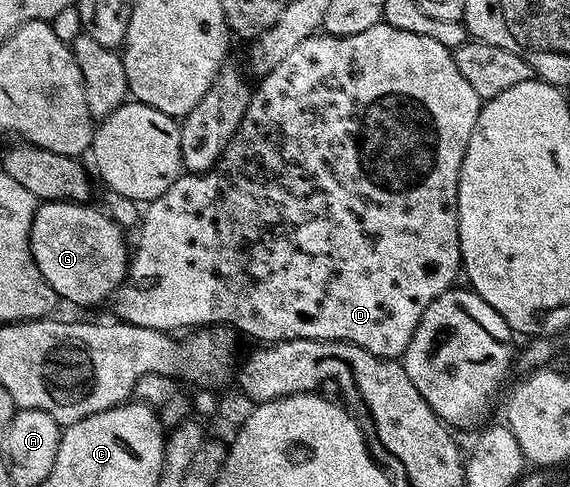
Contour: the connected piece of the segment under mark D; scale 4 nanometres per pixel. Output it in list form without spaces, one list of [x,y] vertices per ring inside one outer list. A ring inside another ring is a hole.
[[[381,23],[381,24],[379,24],[379,25],[375,25],[375,26],[374,26],[374,27],[370,27],[370,28],[369,28],[369,29],[367,29],[367,30],[366,30],[366,31],[362,31],[362,32],[361,32],[361,33],[359,33],[359,34],[358,34],[358,35],[350,35],[350,36],[349,36],[349,37],[329,37],[329,36],[327,36],[327,35],[317,35],[317,36],[315,36],[315,37],[311,37],[311,38],[310,38],[310,39],[306,39],[306,43],[298,43],[298,47],[297,47],[297,49],[295,49],[295,50],[294,50],[294,51],[293,51],[293,53],[291,53],[291,55],[286,55],[286,59],[282,59],[282,63],[278,63],[278,67],[274,67],[274,71],[270,71],[270,72],[269,72],[269,73],[267,73],[267,75],[266,75],[266,76],[264,76],[264,77],[261,77],[261,78],[259,78],[259,81],[258,81],[258,84],[257,84],[257,85],[260,85],[260,86],[258,86],[258,87],[257,87],[257,86],[255,86],[255,89],[254,89],[254,92],[253,92],[253,94],[252,94],[252,98],[250,98],[250,99],[249,99],[249,101],[248,101],[248,110],[247,110],[247,111],[246,111],[246,115],[245,115],[245,116],[244,116],[244,118],[243,118],[243,119],[241,119],[241,120],[240,120],[240,130],[238,130],[238,132],[237,132],[237,133],[236,133],[236,135],[235,135],[235,137],[233,137],[233,139],[232,139],[232,142],[231,142],[231,143],[229,143],[229,145],[228,145],[228,146],[226,146],[226,148],[225,148],[225,149],[224,149],[224,153],[223,153],[223,154],[222,154],[222,155],[221,155],[221,156],[220,156],[220,158],[218,158],[218,159],[217,159],[217,161],[216,161],[216,164],[215,164],[215,165],[213,165],[213,166],[212,166],[212,168],[210,168],[210,169],[207,169],[207,171],[206,171],[206,172],[205,172],[205,173],[189,173],[189,172],[185,172],[185,173],[184,173],[184,174],[183,174],[183,175],[180,175],[180,176],[178,176],[178,177],[177,177],[177,178],[176,178],[176,180],[175,180],[175,181],[173,181],[173,182],[172,182],[172,184],[171,184],[171,185],[170,185],[170,186],[169,186],[169,188],[168,188],[168,189],[166,189],[166,190],[164,190],[164,191],[162,191],[162,193],[161,193],[161,194],[160,194],[160,195],[158,195],[158,196],[157,196],[157,197],[156,197],[156,198],[154,198],[154,199],[152,199],[152,200],[151,200],[151,201],[149,201],[149,202],[147,202],[147,205],[146,205],[146,208],[145,208],[145,209],[148,209],[148,210],[146,210],[146,211],[145,211],[145,213],[144,213],[144,218],[142,218],[142,219],[141,219],[141,221],[140,221],[140,238],[138,238],[138,239],[137,239],[137,241],[136,241],[136,249],[135,249],[135,245],[134,245],[134,252],[133,252],[133,253],[132,253],[132,254],[131,254],[131,257],[130,257],[130,279],[128,279],[128,280],[125,280],[125,282],[124,282],[124,284],[123,284],[123,285],[121,285],[121,286],[120,286],[120,288],[119,288],[119,289],[117,289],[117,290],[116,290],[116,292],[115,292],[115,294],[114,294],[114,302],[115,302],[115,301],[116,301],[116,313],[115,313],[115,316],[116,316],[116,317],[117,317],[117,318],[119,318],[119,320],[121,320],[121,321],[127,321],[127,322],[128,322],[128,324],[130,324],[130,325],[137,325],[137,326],[138,326],[138,327],[146,327],[146,328],[147,328],[147,329],[157,329],[157,330],[158,330],[158,331],[162,331],[162,332],[163,332],[163,333],[172,333],[172,332],[173,332],[173,331],[184,331],[184,330],[187,330],[187,329],[188,329],[188,328],[189,328],[189,327],[231,327],[231,328],[232,328],[232,329],[233,329],[233,330],[235,330],[235,332],[236,332],[236,333],[237,333],[237,334],[240,334],[240,335],[243,335],[243,333],[245,333],[245,335],[246,335],[246,336],[248,336],[248,337],[253,337],[253,339],[254,339],[254,340],[256,340],[256,341],[254,341],[254,342],[256,342],[256,343],[271,343],[271,342],[274,342],[274,341],[289,341],[289,340],[290,340],[290,339],[310,339],[310,340],[311,340],[311,341],[348,341],[348,342],[349,342],[349,343],[350,343],[350,344],[351,344],[351,345],[357,345],[357,346],[358,346],[358,347],[362,347],[362,348],[363,348],[363,349],[365,349],[365,350],[366,350],[366,351],[370,351],[370,352],[371,352],[371,353],[373,353],[373,354],[374,354],[374,355],[378,355],[378,356],[379,356],[379,357],[390,357],[390,358],[393,358],[393,359],[400,359],[400,358],[403,358],[403,355],[404,355],[404,352],[405,352],[405,351],[406,351],[406,347],[407,347],[407,346],[408,346],[408,344],[409,344],[409,343],[410,343],[410,339],[411,339],[411,338],[412,338],[412,336],[413,336],[413,335],[414,335],[414,331],[415,331],[415,330],[416,330],[416,328],[417,328],[417,327],[418,327],[418,323],[419,323],[419,322],[420,322],[420,320],[421,320],[421,319],[422,319],[422,315],[423,315],[423,314],[424,314],[424,312],[425,312],[425,311],[426,311],[426,307],[430,307],[430,303],[434,303],[434,299],[438,299],[438,295],[442,295],[442,294],[443,294],[443,293],[445,293],[445,291],[447,291],[447,289],[450,289],[450,288],[453,288],[453,286],[455,286],[455,285],[456,285],[456,284],[457,284],[457,281],[456,281],[456,276],[457,276],[457,277],[458,277],[458,278],[459,278],[459,277],[460,277],[460,276],[461,276],[461,273],[462,273],[462,262],[461,262],[461,260],[460,260],[460,216],[459,216],[459,215],[458,215],[458,191],[459,191],[459,190],[460,190],[460,165],[461,165],[461,164],[462,164],[462,162],[464,162],[464,156],[465,156],[465,155],[466,155],[466,151],[467,151],[467,150],[468,150],[468,145],[469,145],[469,144],[470,144],[470,143],[471,143],[471,141],[472,141],[472,132],[473,132],[473,131],[474,131],[474,130],[475,130],[475,129],[476,129],[476,120],[478,120],[478,118],[480,118],[480,110],[481,110],[481,108],[482,108],[482,102],[481,102],[481,99],[480,99],[480,96],[479,96],[479,95],[478,95],[478,91],[474,91],[474,87],[470,87],[470,83],[466,83],[466,79],[462,79],[462,71],[458,71],[458,63],[457,63],[457,62],[456,62],[456,58],[455,58],[455,56],[454,56],[454,53],[453,53],[453,50],[451,50],[451,49],[447,49],[447,48],[446,48],[446,47],[442,47],[442,43],[438,43],[438,39],[430,39],[430,35],[414,35],[414,31],[398,31],[398,27],[390,27],[390,26],[389,26],[389,25],[385,25],[385,24],[383,24],[383,23]]]

